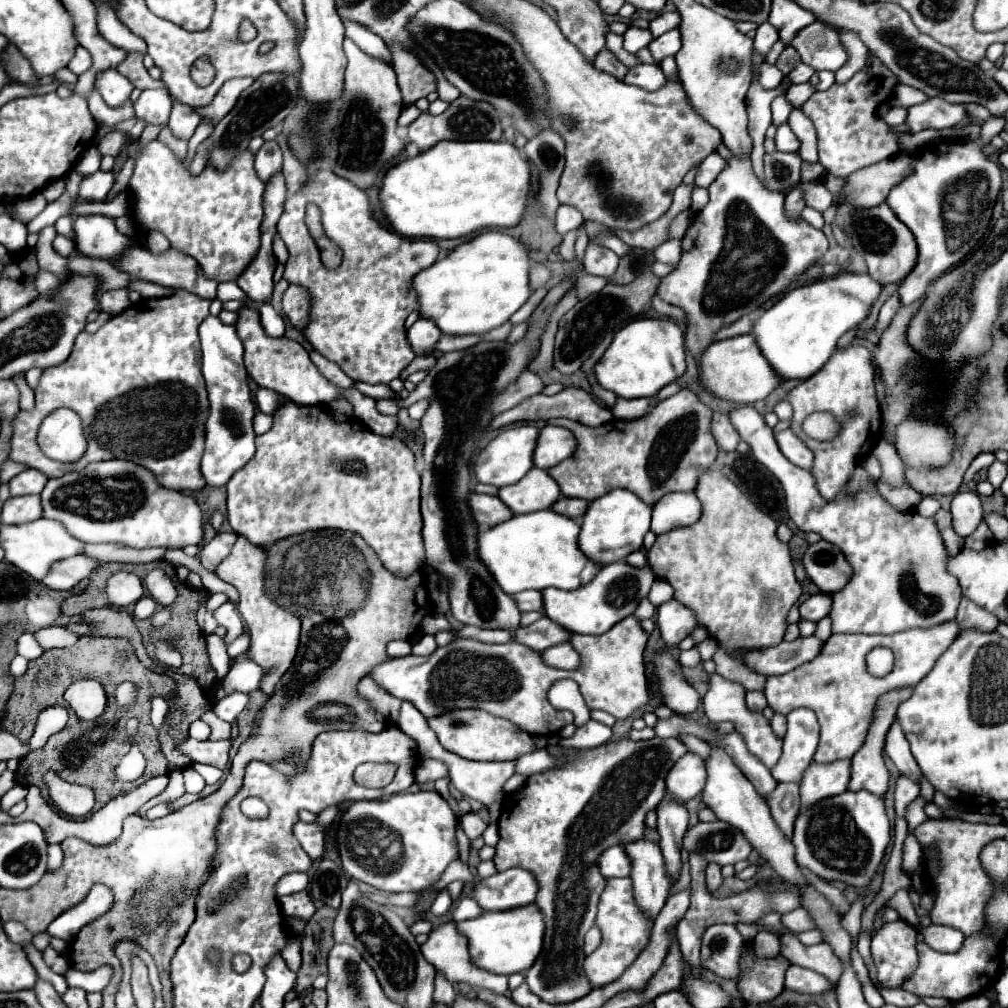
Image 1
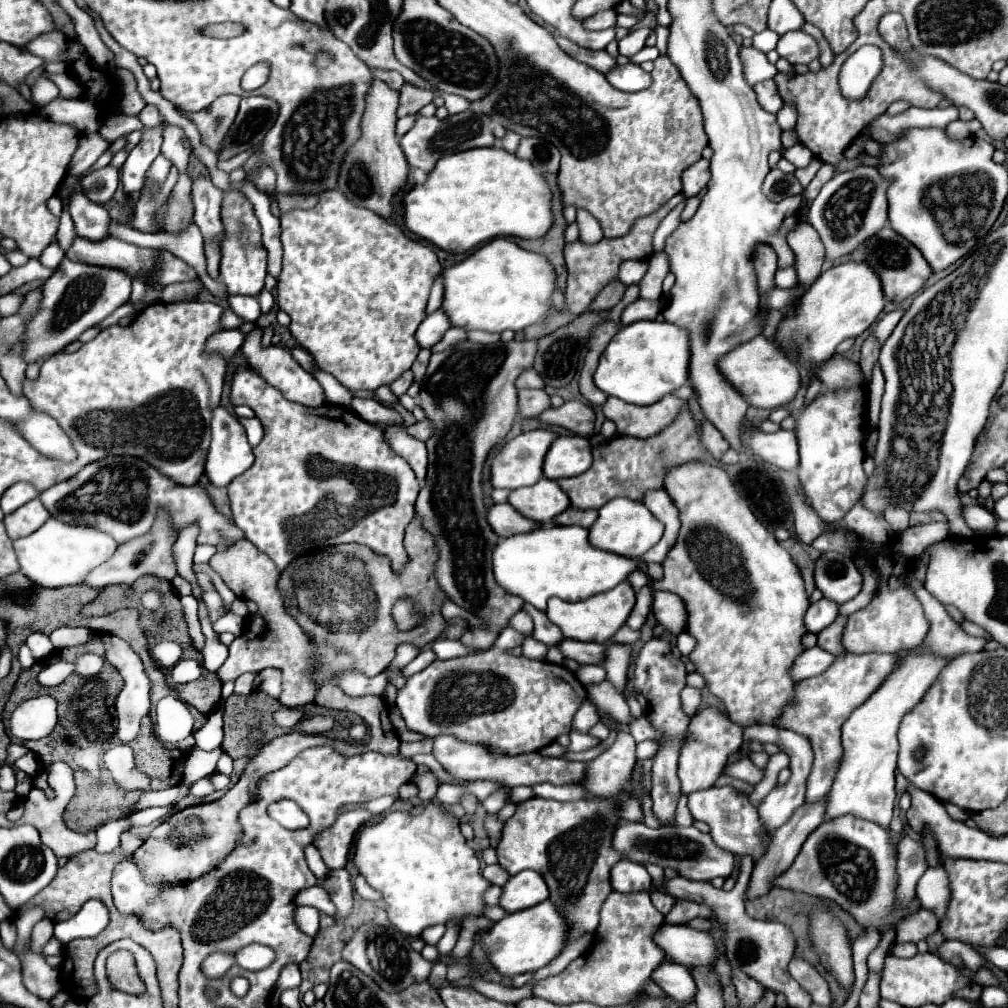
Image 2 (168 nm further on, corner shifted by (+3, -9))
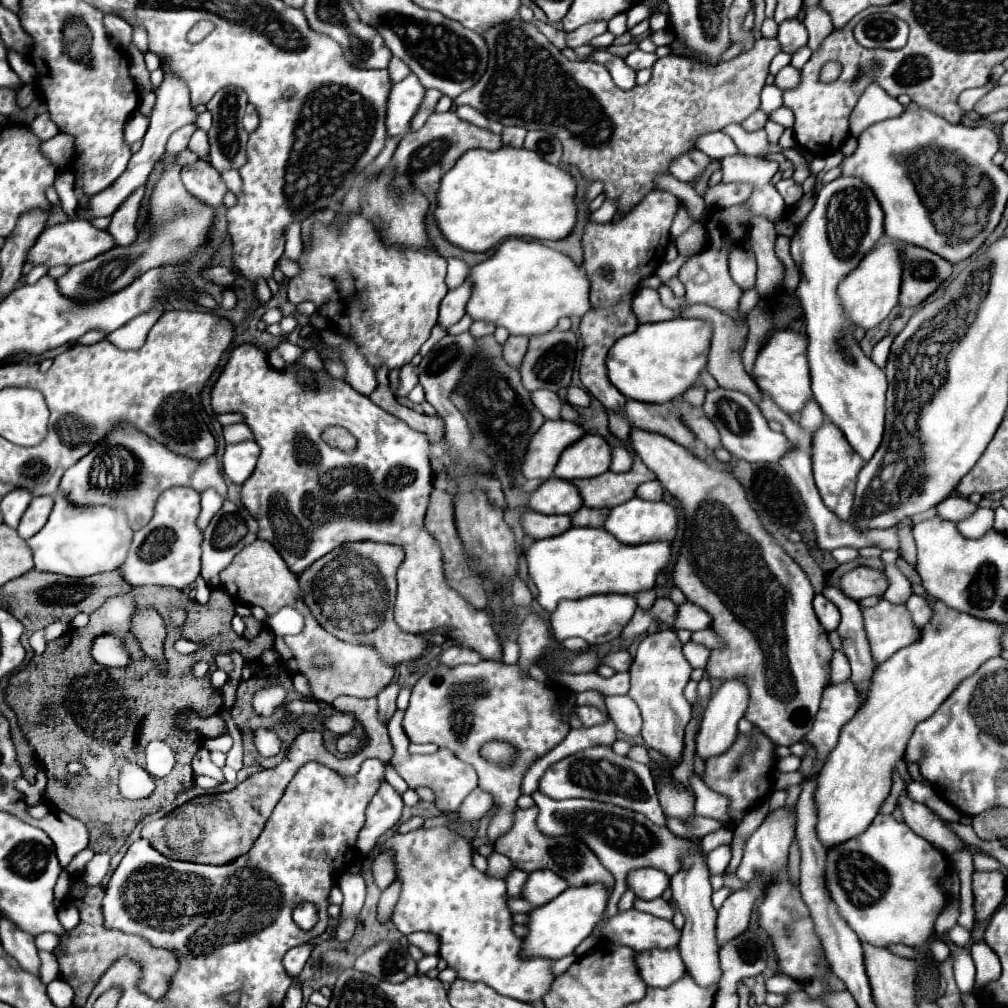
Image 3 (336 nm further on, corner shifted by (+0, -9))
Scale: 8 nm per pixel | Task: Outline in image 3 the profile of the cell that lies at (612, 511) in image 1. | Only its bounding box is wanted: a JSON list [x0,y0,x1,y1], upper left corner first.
[605,496,679,544]

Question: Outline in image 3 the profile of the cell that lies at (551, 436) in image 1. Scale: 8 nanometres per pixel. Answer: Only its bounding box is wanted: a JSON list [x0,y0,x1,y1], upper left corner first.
[555,434,611,480]

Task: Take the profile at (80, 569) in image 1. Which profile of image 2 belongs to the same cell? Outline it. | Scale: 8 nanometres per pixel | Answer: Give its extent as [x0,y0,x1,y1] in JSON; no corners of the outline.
[82,512,178,588]

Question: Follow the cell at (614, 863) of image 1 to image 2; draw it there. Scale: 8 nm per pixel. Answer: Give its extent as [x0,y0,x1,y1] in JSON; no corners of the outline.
[610,858,652,892]

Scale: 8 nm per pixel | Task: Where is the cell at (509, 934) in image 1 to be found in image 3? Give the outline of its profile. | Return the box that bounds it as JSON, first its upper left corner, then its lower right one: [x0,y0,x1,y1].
[523,884,611,960]

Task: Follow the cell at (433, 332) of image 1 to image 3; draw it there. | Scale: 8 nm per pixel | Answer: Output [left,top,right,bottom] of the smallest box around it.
[439,280,473,328]

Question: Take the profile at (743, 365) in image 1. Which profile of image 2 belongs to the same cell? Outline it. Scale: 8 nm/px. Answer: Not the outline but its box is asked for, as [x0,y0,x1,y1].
[718,336,800,408]

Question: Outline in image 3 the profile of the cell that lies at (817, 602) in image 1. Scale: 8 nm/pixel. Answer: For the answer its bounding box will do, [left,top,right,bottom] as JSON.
[813,594,841,632]

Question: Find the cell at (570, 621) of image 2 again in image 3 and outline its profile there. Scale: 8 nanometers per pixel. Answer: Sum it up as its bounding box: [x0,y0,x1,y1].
[551,594,637,644]

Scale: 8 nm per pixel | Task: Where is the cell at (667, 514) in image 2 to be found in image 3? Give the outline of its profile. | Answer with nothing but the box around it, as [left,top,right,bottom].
[635,480,663,500]

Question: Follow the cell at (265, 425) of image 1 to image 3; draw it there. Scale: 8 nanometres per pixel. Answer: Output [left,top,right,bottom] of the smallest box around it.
[223,424,253,444]

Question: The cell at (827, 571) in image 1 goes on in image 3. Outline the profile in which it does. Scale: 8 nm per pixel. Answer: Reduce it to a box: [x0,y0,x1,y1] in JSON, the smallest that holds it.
[841,566,889,600]

